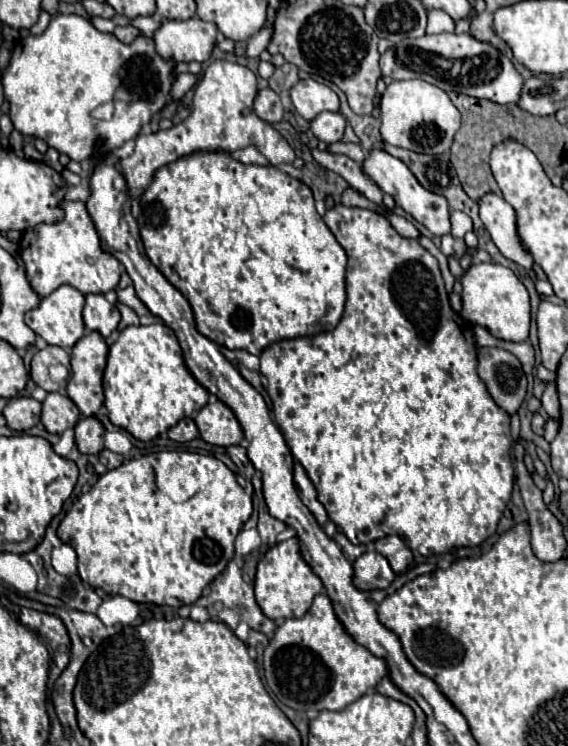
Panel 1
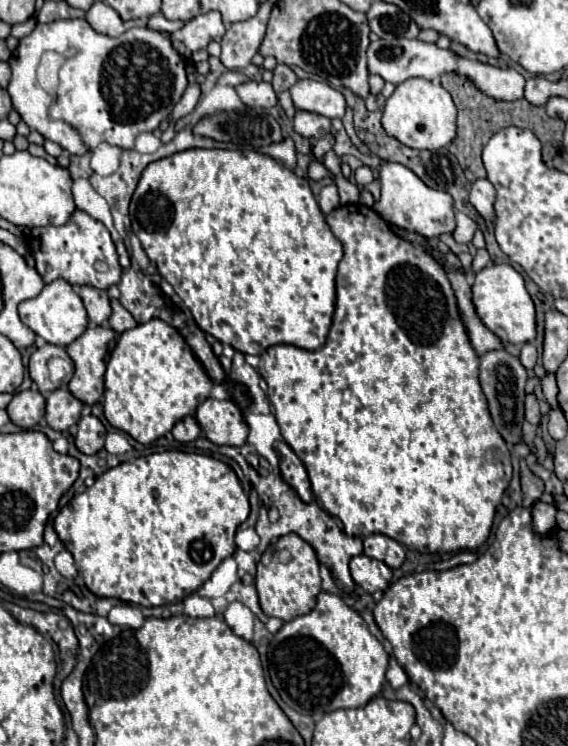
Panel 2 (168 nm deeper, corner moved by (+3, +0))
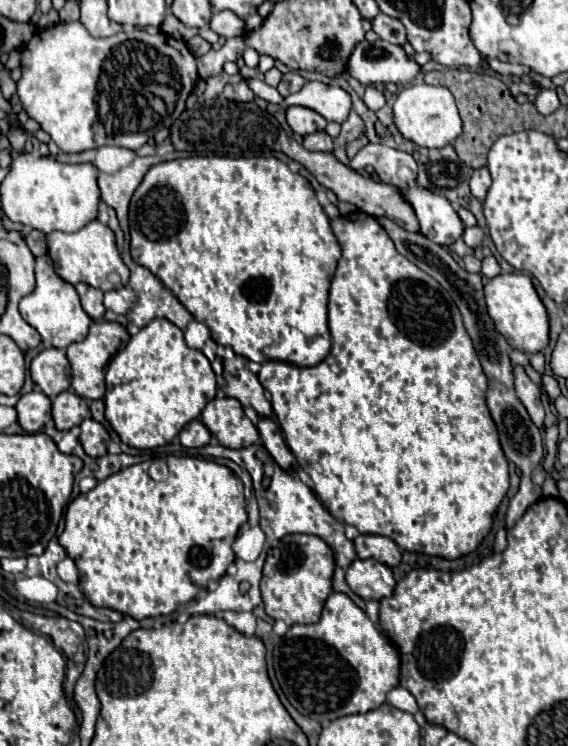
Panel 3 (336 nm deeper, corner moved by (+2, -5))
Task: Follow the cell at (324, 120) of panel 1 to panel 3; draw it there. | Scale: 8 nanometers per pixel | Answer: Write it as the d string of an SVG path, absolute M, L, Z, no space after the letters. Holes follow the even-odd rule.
M289 106L287 108L287 124L291 126L291 130L295 134L305 136L305 134L313 134L313 132L325 130L327 120L321 114L317 114L315 110L311 110L311 108Z

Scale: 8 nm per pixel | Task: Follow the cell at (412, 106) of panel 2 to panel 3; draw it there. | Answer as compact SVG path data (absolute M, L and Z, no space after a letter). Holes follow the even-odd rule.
M425 82L409 84L407 88L403 88L397 94L393 114L395 114L395 124L397 124L399 132L407 140L415 142L417 146L443 148L443 146L451 144L461 134L461 118L459 118L455 98L443 86L429 86Z

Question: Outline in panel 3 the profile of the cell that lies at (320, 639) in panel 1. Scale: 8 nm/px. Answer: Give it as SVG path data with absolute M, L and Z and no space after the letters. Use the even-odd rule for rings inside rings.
M333 592L323 608L323 614L317 624L295 624L281 638L279 646L273 652L277 680L289 698L289 702L305 716L317 722L331 722L339 716L369 712L379 708L385 702L385 696L391 688L399 684L399 666L401 656L389 636L347 596Z

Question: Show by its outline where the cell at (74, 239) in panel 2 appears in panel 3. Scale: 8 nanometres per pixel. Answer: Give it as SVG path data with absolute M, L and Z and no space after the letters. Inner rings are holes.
M99 220L89 222L85 228L81 228L79 232L51 232L47 236L47 244L49 244L49 256L55 264L57 274L71 282L85 282L89 286L95 286L103 292L113 290L113 288L123 288L129 280L129 268L123 264L117 246L115 246L115 234L109 226L101 224Z

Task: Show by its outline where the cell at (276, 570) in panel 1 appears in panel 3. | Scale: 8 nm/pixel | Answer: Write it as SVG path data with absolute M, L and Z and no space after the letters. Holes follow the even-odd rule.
M289 534L283 536L277 546L267 554L261 578L261 598L265 612L273 620L283 620L287 626L293 624L315 624L321 616L327 596L333 592L333 570L335 554L319 538L311 534Z

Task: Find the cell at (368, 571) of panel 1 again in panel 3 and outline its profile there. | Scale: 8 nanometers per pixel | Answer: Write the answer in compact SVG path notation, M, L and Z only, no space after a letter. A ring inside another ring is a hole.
M353 560L347 570L349 588L363 600L381 600L393 594L395 578L389 566L377 560Z

